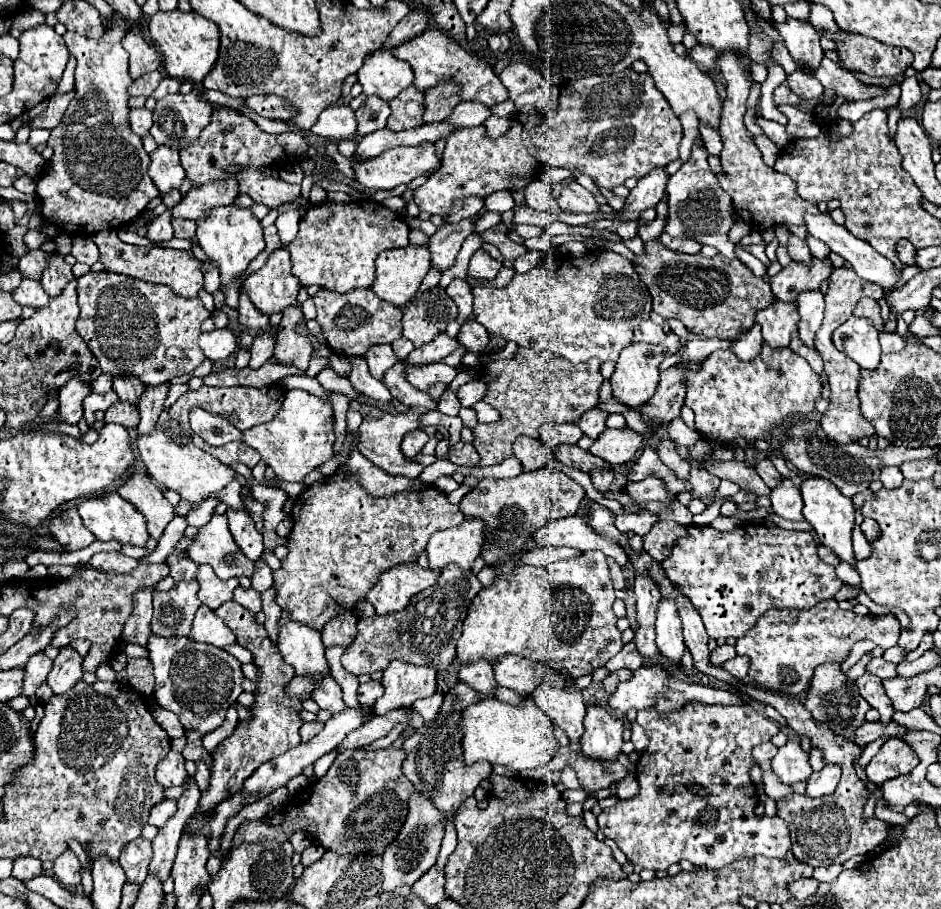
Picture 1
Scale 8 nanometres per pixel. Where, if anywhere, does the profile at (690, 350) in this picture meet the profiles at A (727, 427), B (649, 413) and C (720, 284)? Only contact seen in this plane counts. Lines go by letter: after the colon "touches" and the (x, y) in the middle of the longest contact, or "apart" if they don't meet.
A: touches (716, 350)
B: touches (691, 360)
C: touches (719, 338)

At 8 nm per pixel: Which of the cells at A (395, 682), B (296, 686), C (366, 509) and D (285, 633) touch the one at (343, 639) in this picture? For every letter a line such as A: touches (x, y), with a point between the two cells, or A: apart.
A: apart
B: apart
C: touches (336, 615)
D: touches (321, 639)

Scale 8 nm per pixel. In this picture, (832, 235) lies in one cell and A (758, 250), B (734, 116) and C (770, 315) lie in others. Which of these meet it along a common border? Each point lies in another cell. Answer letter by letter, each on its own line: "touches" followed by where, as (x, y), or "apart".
A: apart
B: touches (810, 213)
C: apart

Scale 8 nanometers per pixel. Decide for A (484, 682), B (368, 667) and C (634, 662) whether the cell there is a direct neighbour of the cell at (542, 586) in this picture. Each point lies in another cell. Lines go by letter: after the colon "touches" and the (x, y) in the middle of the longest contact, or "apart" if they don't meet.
A: touches (476, 660)
B: touches (464, 620)
C: touches (614, 655)

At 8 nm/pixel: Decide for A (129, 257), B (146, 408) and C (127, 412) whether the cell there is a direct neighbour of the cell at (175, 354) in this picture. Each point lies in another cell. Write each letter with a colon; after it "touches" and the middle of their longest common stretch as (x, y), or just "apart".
A: touches (152, 283)
B: touches (157, 385)
C: apart

